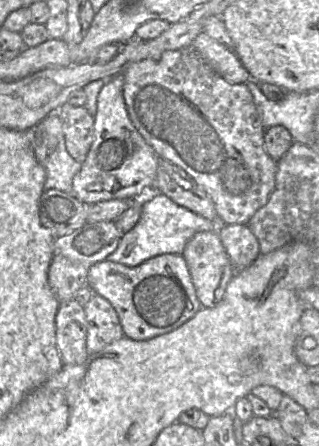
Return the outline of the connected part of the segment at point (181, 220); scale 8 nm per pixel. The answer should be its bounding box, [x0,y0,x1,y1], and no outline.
[107,191,217,267]

